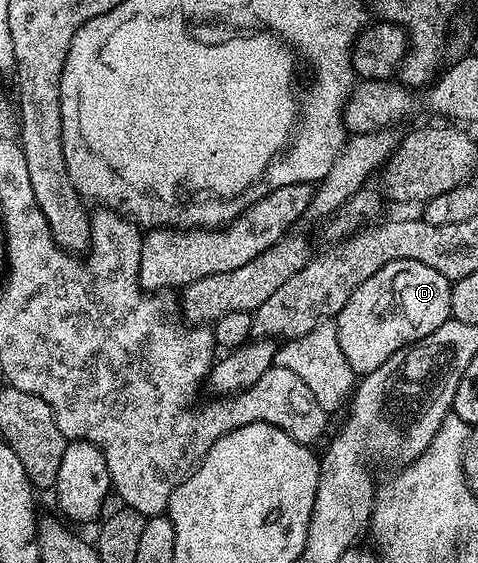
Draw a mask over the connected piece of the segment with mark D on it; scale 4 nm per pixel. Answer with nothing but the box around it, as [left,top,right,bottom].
[336,259,451,375]

